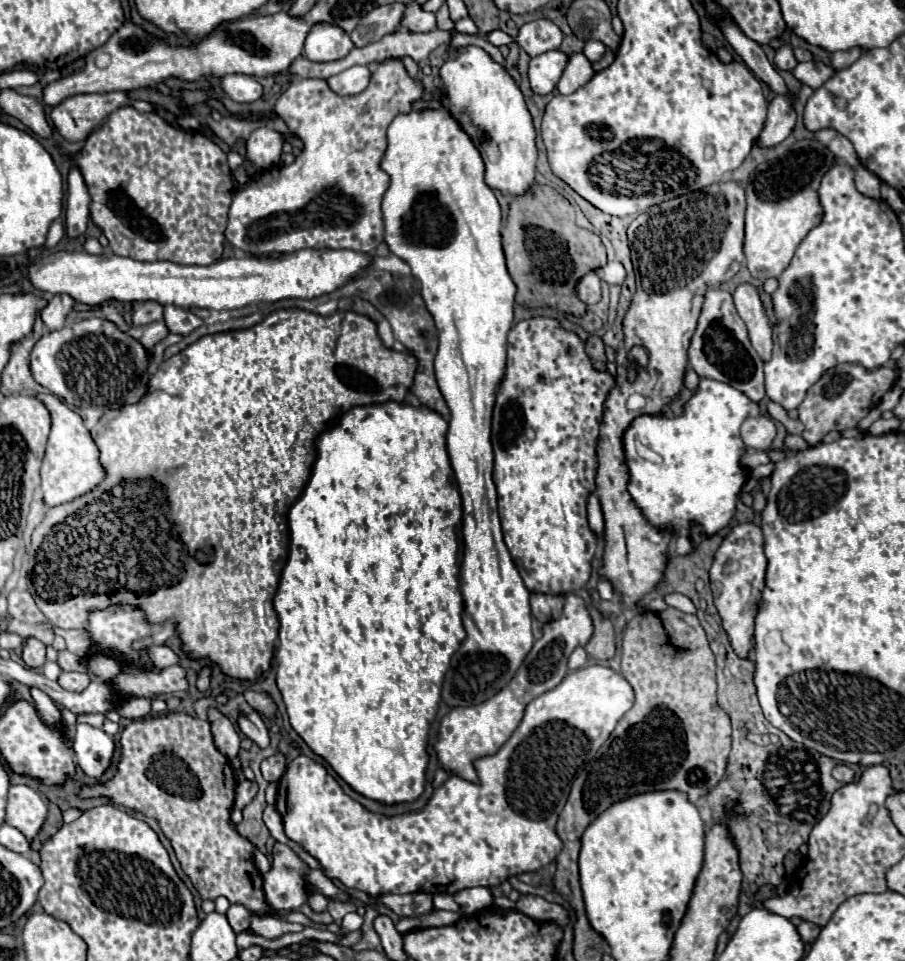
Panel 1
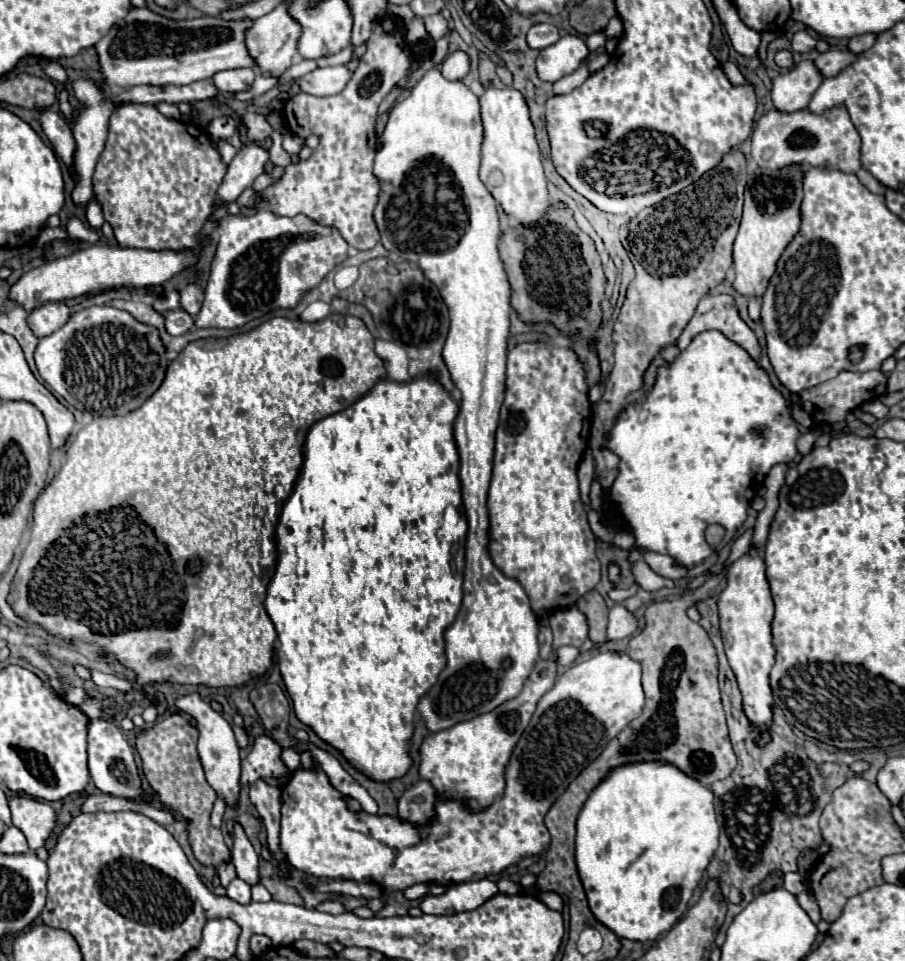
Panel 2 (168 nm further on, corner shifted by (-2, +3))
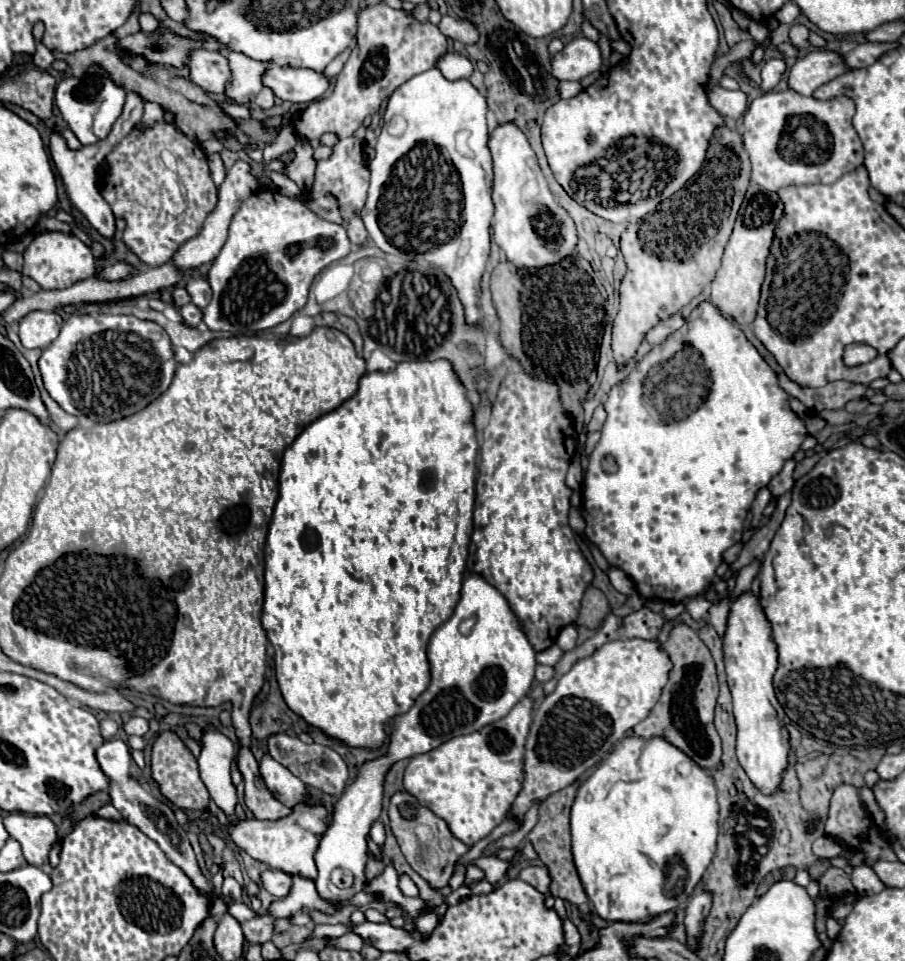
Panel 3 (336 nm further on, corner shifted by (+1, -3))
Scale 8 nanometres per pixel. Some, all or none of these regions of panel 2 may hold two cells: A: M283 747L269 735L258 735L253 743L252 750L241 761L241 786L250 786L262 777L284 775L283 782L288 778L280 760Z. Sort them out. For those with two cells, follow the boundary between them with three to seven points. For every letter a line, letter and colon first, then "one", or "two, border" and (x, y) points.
A: one

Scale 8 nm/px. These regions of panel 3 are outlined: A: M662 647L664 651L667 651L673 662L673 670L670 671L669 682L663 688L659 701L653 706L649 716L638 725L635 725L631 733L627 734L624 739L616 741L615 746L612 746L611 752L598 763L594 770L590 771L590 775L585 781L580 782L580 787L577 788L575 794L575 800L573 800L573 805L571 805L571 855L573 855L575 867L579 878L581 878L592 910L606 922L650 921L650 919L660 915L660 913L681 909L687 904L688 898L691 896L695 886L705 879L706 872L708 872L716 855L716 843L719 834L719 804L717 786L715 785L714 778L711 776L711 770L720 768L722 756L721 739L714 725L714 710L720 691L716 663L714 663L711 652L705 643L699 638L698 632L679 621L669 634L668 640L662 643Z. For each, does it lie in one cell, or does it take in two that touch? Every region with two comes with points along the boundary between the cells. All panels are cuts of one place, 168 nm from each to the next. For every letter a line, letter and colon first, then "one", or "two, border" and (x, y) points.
A: two, border (630, 733), (646, 737), (664, 736), (671, 743), (686, 752), (697, 763), (710, 771)

